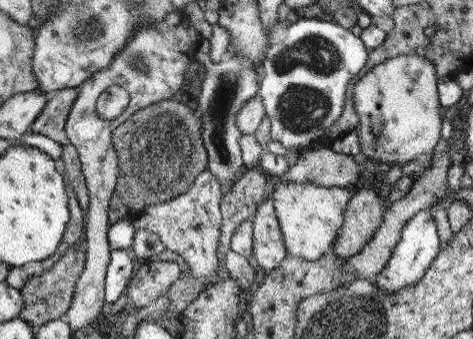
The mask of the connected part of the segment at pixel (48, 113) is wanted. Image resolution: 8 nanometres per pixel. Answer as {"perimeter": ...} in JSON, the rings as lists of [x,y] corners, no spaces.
{"perimeter":[[[64,89],[64,91],[54,91],[48,95],[48,105],[42,109],[42,115],[34,119],[32,123],[32,133],[50,137],[56,141],[60,147],[68,145],[68,133],[66,125],[72,115],[72,105],[80,99],[80,95],[74,89]]]}

